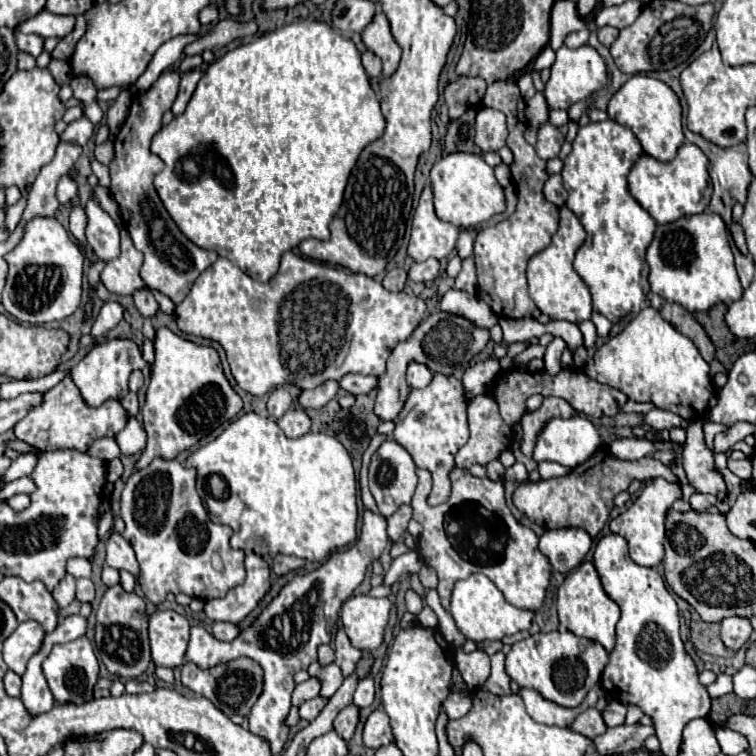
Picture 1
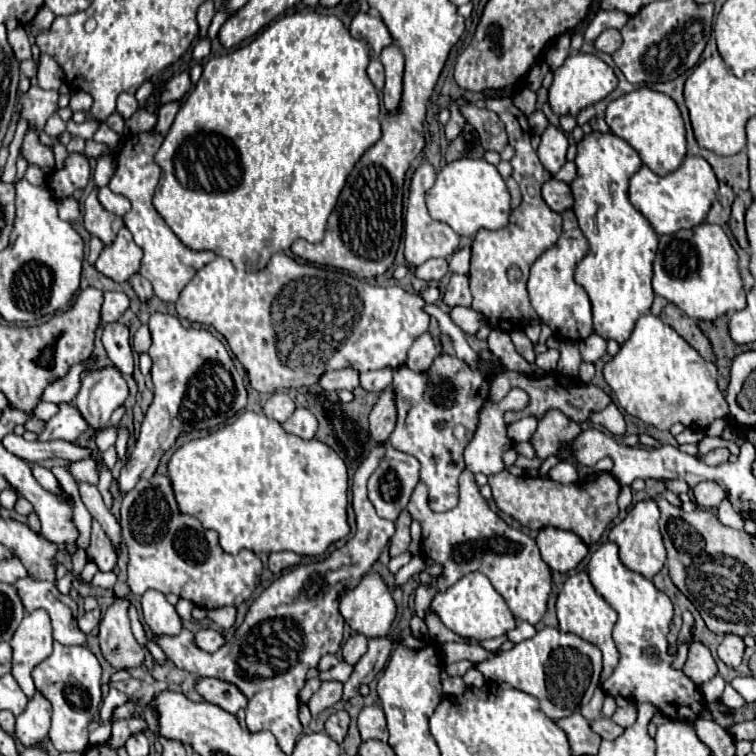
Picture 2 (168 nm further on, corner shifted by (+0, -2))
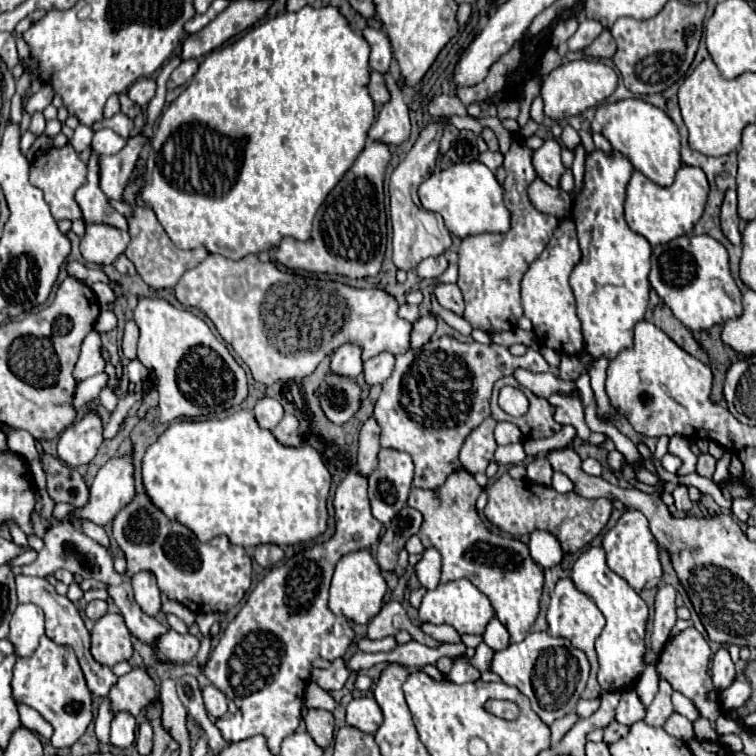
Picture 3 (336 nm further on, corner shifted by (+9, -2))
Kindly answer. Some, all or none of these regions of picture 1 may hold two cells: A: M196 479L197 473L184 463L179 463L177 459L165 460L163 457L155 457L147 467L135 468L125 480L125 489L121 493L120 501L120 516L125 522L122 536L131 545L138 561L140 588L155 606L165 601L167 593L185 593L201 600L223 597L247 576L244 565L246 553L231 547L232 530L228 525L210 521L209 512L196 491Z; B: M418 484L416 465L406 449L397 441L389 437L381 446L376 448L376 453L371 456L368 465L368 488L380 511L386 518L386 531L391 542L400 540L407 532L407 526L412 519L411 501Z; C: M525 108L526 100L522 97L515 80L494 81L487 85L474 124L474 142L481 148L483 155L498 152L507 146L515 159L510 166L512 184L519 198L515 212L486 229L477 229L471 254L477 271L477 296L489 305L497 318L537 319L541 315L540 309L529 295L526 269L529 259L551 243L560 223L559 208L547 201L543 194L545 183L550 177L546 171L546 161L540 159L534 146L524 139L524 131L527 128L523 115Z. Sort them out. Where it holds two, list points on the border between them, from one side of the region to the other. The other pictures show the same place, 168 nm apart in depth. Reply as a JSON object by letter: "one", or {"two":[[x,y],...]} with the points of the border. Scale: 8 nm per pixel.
{"A":"one","B":{"two":[[409,504],[402,504],[386,518]]},"C":{"two":[[481,105],[497,108],[504,114],[507,130],[506,145]]}}

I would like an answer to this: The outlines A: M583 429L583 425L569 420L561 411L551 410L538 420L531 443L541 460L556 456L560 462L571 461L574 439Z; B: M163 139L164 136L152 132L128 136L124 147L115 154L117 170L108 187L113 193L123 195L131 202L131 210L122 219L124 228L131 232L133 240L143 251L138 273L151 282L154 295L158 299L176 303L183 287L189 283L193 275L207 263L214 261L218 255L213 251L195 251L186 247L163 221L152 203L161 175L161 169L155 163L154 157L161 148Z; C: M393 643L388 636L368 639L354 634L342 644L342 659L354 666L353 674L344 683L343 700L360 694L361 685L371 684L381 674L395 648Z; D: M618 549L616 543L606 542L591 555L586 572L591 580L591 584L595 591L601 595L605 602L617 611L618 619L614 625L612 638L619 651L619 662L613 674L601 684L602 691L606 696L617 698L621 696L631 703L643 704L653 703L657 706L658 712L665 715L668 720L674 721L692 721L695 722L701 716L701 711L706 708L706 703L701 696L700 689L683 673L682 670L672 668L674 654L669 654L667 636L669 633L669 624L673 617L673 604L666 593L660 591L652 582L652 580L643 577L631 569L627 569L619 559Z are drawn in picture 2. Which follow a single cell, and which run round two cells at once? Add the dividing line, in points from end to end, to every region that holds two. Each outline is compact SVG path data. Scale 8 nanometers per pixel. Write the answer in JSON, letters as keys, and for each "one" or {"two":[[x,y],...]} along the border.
{"A":"one","B":"one","C":{"two":[[368,639],[367,650],[354,665]]},"D":"one"}

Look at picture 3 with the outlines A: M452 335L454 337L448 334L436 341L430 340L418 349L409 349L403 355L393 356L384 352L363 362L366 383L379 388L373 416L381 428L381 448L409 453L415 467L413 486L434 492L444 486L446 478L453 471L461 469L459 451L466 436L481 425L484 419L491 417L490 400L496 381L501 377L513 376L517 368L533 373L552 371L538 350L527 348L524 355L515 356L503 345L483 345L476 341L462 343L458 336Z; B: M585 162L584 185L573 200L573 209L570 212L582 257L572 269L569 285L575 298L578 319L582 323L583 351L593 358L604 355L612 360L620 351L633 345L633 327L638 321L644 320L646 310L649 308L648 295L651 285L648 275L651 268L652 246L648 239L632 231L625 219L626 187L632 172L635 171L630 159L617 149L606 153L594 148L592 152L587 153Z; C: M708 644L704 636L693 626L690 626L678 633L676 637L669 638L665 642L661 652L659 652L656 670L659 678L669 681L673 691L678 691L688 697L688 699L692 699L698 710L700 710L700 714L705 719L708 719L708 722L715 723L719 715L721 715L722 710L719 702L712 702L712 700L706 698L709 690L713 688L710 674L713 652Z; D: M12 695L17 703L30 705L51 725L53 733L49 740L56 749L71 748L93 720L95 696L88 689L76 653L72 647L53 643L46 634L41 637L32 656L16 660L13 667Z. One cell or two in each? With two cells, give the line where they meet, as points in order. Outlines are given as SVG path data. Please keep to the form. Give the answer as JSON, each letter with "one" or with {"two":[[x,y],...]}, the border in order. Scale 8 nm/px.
{"A":{"two":[[395,356],[392,372],[379,388]]},"B":"one","C":"one","D":"one"}

